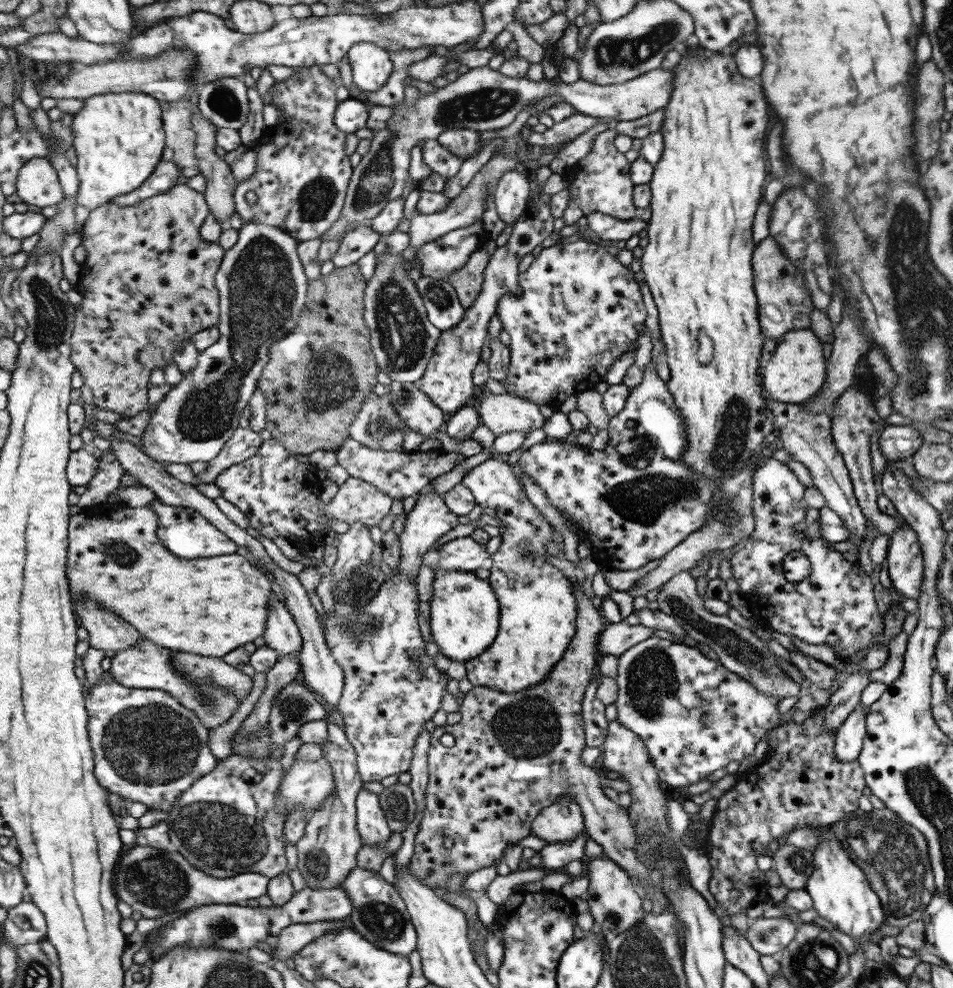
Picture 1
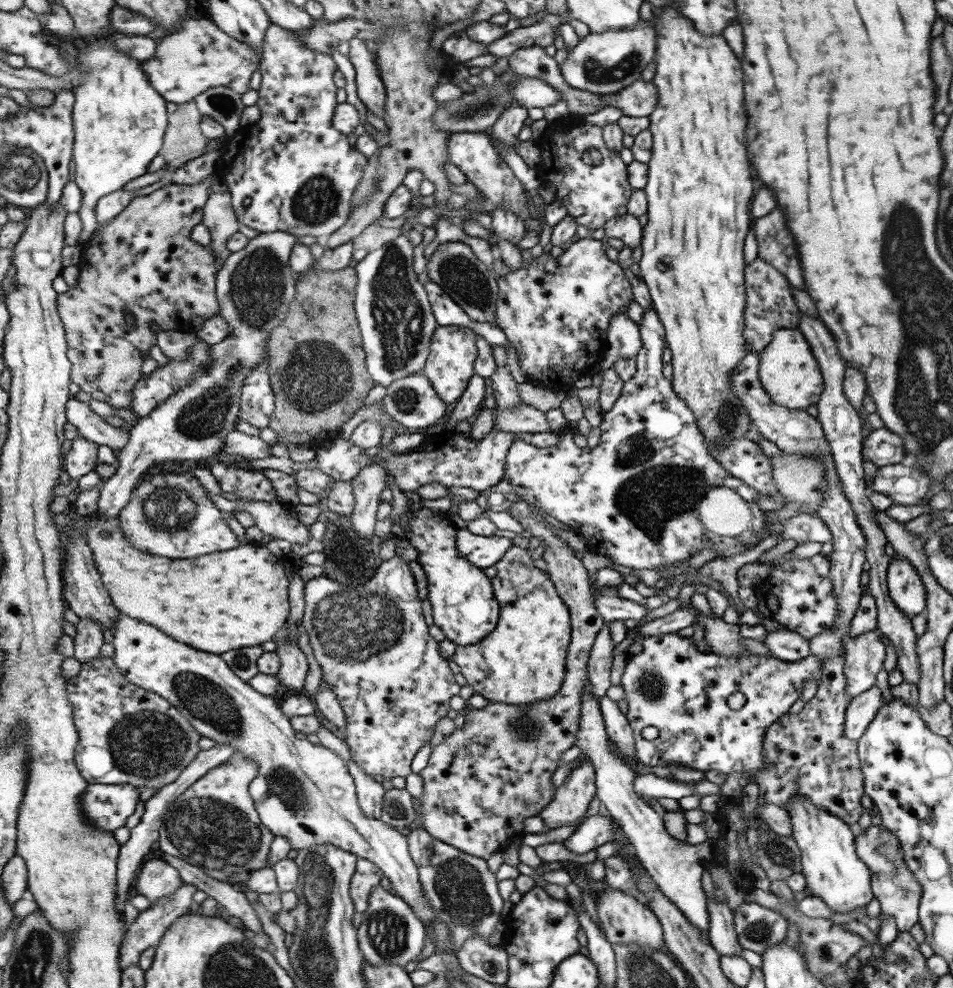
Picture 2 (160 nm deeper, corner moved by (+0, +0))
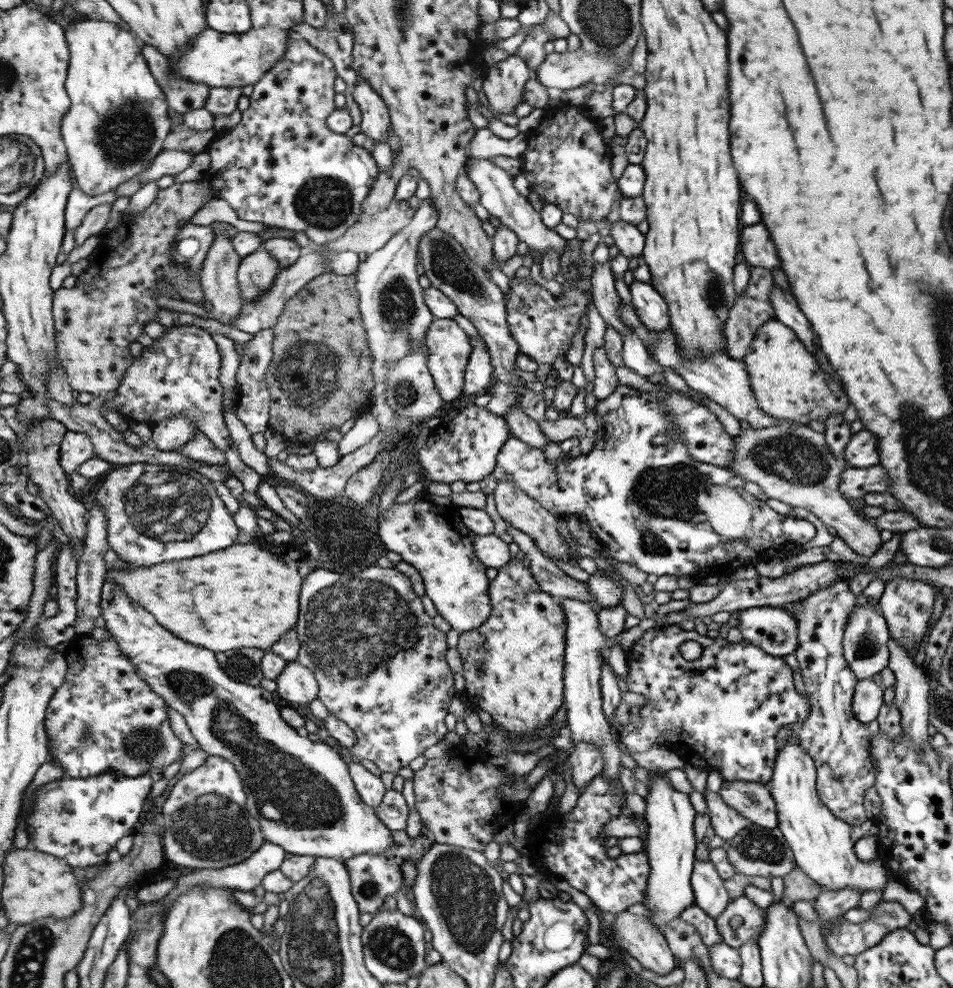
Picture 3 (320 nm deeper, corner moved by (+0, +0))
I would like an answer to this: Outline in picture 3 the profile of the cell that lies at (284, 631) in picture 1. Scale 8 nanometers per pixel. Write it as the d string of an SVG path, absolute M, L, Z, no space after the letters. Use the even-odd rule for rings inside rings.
M298 660L288 661L286 671L276 681L277 693L288 701L290 706L308 708L315 698L319 698L320 683L316 675Z

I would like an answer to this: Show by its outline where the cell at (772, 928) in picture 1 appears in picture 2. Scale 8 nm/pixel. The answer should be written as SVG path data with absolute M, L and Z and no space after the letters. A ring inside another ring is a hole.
M754 902L741 903L732 912L733 932L736 934L736 941L742 948L752 950L761 954L767 947L781 942L787 932L787 921L770 908L761 906Z

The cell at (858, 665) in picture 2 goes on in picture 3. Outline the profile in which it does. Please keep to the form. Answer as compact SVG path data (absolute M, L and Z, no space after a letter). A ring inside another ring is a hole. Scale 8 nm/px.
M855 604L847 618L841 641L842 655L856 680L870 678L888 665L887 641L890 639L885 620L880 616L877 606L862 607Z

